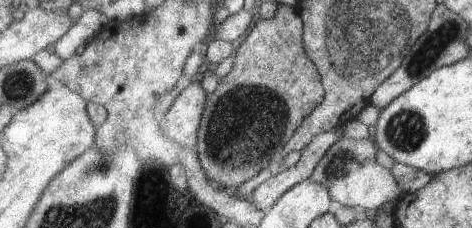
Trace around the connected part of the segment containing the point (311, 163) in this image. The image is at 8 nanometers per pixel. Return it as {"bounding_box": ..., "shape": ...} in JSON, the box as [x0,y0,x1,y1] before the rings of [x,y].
{"bounding_box":[248,130,342,211],"shape":[[[333,130],[316,136],[315,139],[311,141],[311,144],[301,151],[302,156],[296,165],[290,166],[276,175],[266,175],[261,179],[260,184],[255,188],[248,200],[251,201],[251,204],[256,209],[268,211],[291,187],[311,177],[314,170],[317,169],[317,165],[320,163],[323,155],[326,155],[328,148],[340,137],[342,136]]]}

